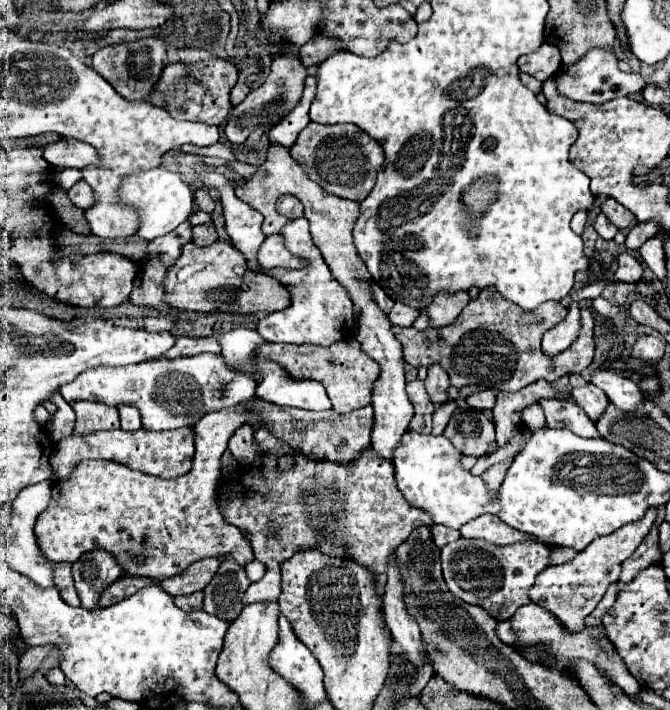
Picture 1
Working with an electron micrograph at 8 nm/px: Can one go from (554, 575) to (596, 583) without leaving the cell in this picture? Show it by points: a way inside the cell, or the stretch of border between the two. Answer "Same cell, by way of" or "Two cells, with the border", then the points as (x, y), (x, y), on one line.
Same cell, by way of (574, 577)

